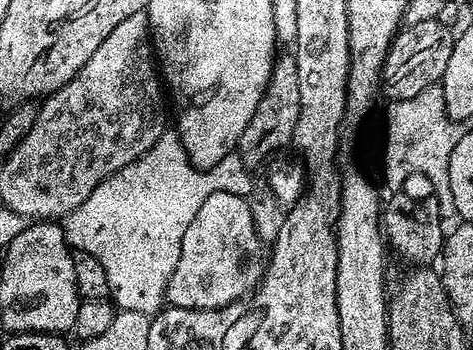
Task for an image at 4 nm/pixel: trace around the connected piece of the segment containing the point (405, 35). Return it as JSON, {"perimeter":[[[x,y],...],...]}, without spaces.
{"perimeter":[[[439,18],[421,20],[421,24],[404,25],[387,49],[385,64],[382,66],[380,87],[382,93],[391,100],[416,96],[423,89],[436,85],[449,64],[449,52],[453,34],[442,26]]]}

